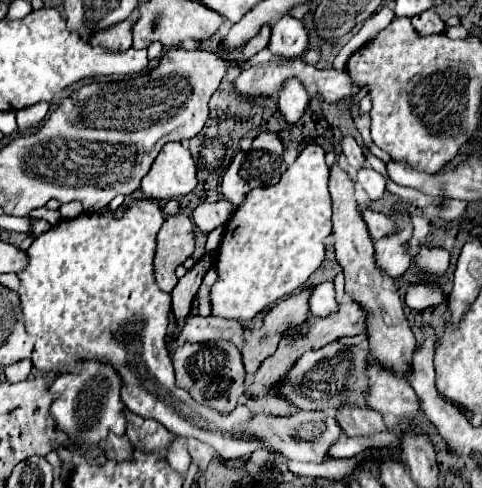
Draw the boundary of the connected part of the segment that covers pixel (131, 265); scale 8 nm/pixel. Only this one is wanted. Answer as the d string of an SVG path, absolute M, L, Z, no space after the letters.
M139 199L129 203L127 213L119 219L99 213L81 213L75 219L61 219L47 233L33 241L33 245L27 249L29 265L19 273L21 287L17 291L21 297L21 311L25 315L27 333L35 337L35 349L31 357L33 365L41 371L75 371L75 361L81 359L111 361L123 377L123 401L129 411L159 421L179 437L195 437L211 445L223 459L247 457L251 451L267 445L287 453L287 457L293 461L331 461L327 451L343 433L337 417L333 415L323 411L299 411L291 417L251 417L243 405L243 399L235 411L221 415L203 405L197 405L187 391L175 387L173 363L165 347L171 295L163 293L153 277L155 235L163 221L165 215L159 205L155 205L151 199Z

